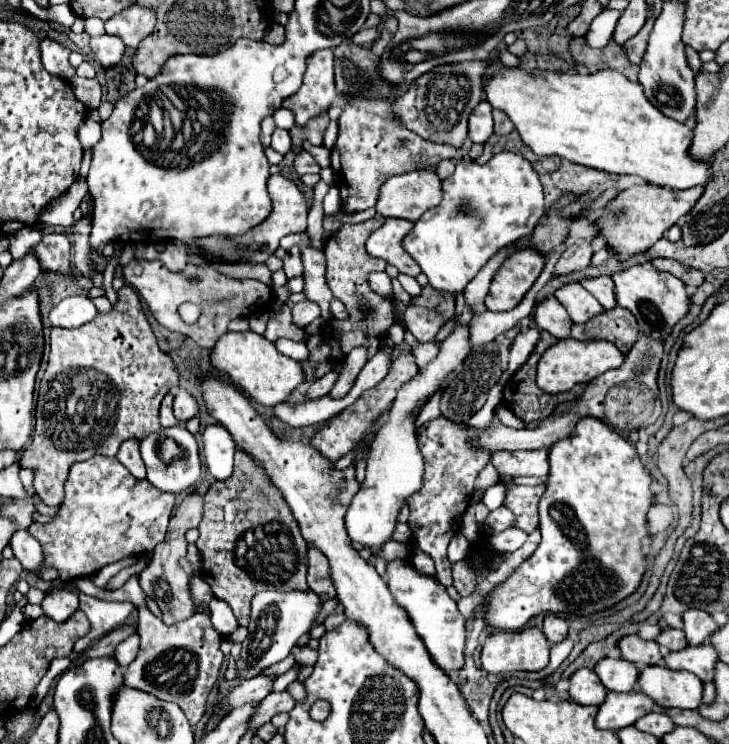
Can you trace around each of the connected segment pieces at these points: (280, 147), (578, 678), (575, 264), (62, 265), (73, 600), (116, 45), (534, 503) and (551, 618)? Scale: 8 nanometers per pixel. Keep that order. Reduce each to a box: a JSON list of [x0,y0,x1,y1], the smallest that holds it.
[[272,128,292,154],[570,668,608,706],[554,220,597,276],[32,234,72,276],[42,590,78,622],[90,36,124,70],[504,486,546,534],[544,614,568,644]]

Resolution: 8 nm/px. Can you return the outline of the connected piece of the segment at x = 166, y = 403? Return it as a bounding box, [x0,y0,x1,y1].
[160,394,178,428]

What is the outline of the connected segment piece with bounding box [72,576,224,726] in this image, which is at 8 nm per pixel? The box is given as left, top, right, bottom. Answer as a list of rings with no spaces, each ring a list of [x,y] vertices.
[[[132,576],[122,588],[114,592],[94,586],[90,578],[76,578],[72,582],[80,592],[88,596],[102,598],[102,600],[130,600],[132,604],[138,606],[138,636],[142,642],[140,642],[140,652],[136,660],[126,668],[124,684],[128,688],[148,692],[158,700],[178,704],[184,710],[188,722],[196,726],[206,712],[208,694],[214,688],[220,666],[224,662],[224,654],[220,652],[220,634],[212,628],[208,614],[196,614],[194,618],[188,618],[182,624],[166,626],[162,624],[160,618],[156,618],[146,608],[146,602],[144,602],[146,594],[138,584],[138,576]]]

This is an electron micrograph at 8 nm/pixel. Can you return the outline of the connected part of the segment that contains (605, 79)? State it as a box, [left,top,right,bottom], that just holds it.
[484,68,712,190]

